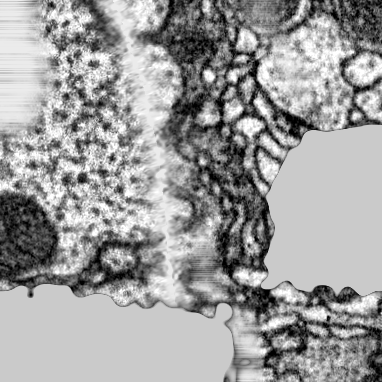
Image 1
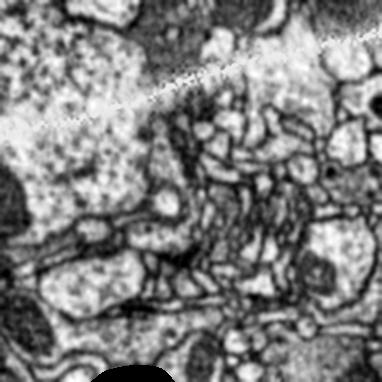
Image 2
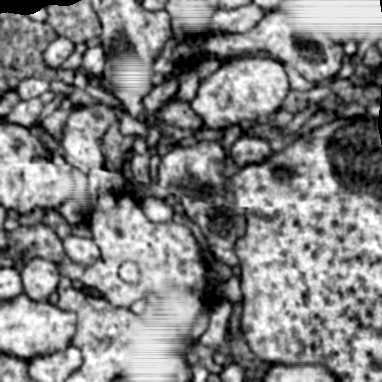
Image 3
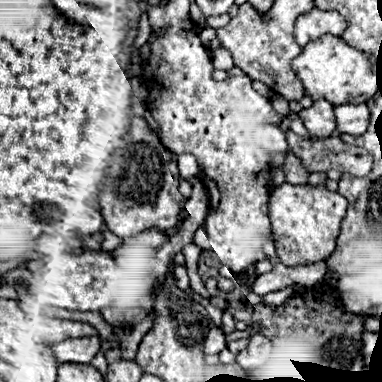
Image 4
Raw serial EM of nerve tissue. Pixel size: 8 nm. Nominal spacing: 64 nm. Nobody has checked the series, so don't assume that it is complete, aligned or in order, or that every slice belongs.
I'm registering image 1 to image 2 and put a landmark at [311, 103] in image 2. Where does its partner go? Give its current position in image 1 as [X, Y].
[324, 105]

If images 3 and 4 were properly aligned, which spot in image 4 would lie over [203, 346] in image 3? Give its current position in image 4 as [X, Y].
[171, 21]

